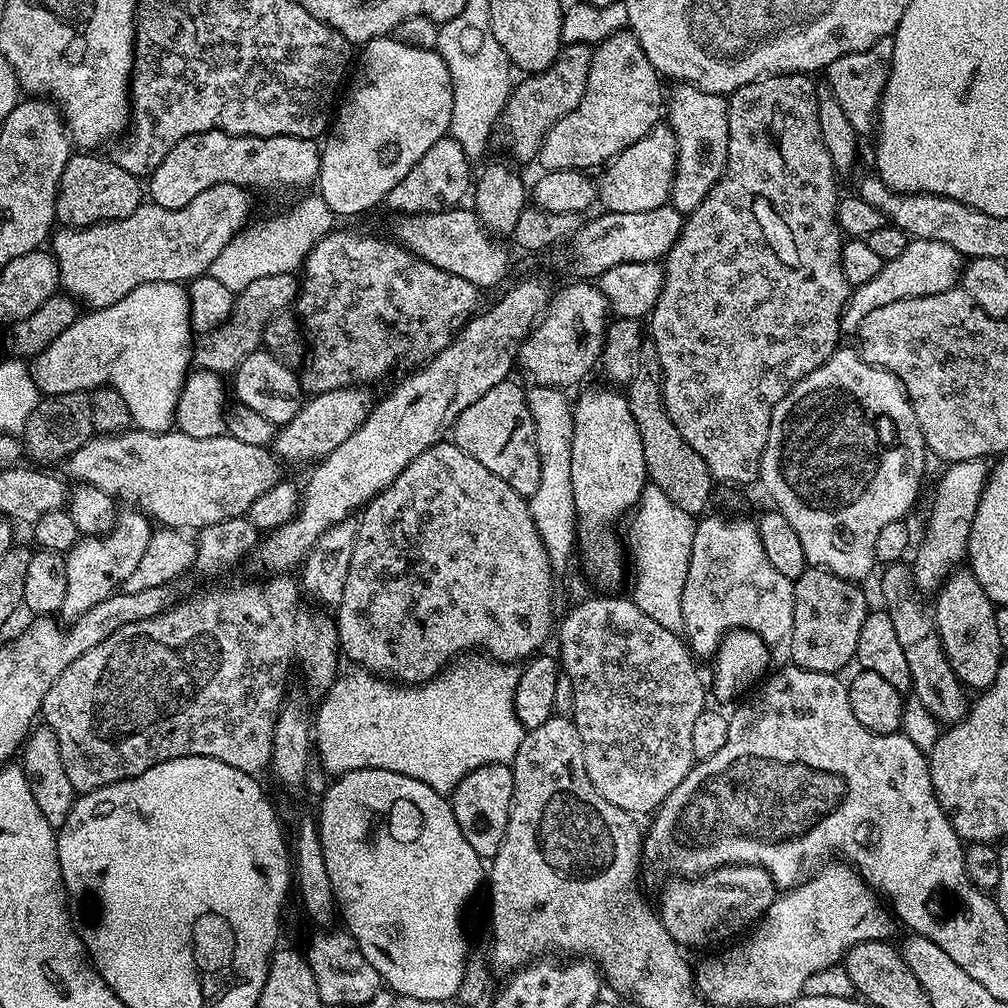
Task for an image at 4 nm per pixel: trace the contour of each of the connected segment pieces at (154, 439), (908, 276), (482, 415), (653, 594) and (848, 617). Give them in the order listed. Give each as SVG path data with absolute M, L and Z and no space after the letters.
M178 430L128 431L93 435L91 440L78 446L78 450L74 450L74 454L68 457L66 467L73 481L98 486L98 490L120 502L133 500L137 509L165 528L199 530L214 522L226 522L235 516L244 516L254 504L254 498L266 494L266 490L282 480L281 461L268 448L238 442L238 438L227 434L218 438L190 438L190 434L182 434Z
M909 239L906 250L902 250L898 258L886 260L882 270L878 270L878 274L870 278L870 282L855 285L851 289L848 302L844 305L844 313L840 315L841 333L859 333L866 314L870 314L878 306L887 306L889 302L902 302L902 298L942 294L957 287L965 263L965 257L960 256L958 250L954 250L954 246L946 242Z
M506 379L494 390L486 390L478 402L466 406L462 414L452 423L450 429L451 443L457 444L470 458L482 462L486 470L498 474L502 482L514 486L522 497L534 494L540 477L540 459L536 445L536 431L534 418L530 414L530 406L526 406L524 397L525 389L512 384L511 379Z
M651 482L644 485L644 492L640 496L640 503L634 509L634 515L631 517L632 525L628 528L628 536L632 539L632 548L630 544L630 556L636 559L636 585L630 591L630 598L640 607L642 614L650 614L650 618L654 618L654 622L666 626L666 630L677 634L684 632L684 618L682 616L682 590L686 590L686 574L690 570L690 550L694 546L694 530L698 523L697 517L686 514L686 510L681 510L679 506L674 506L674 502L670 502L670 498L666 498L666 494L662 494L662 490L658 490L658 486Z
M809 566L792 585L794 622L792 623L791 663L797 668L815 672L843 673L843 668L856 659L858 633L870 611L868 600L859 583L843 580L819 566Z

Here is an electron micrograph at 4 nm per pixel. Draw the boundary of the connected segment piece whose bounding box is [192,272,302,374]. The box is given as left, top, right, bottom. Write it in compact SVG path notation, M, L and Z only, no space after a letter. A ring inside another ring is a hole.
M291 272L286 274L266 274L266 278L254 278L250 286L246 286L235 297L232 313L228 321L211 329L195 341L192 358L195 367L209 372L221 374L235 373L237 366L249 356L251 352L261 347L264 331L274 318L276 312L291 309L295 305L297 296L302 291L302 284Z

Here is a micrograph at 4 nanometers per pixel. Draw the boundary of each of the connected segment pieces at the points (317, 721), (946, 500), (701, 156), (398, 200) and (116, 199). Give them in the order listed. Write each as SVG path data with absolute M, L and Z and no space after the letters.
M464 654L453 660L440 675L433 676L423 684L407 686L388 678L381 678L377 673L367 670L352 671L356 672L350 673L349 676L341 675L332 683L331 688L321 699L324 701L321 702L320 709L314 712L314 748L325 773L343 774L363 768L394 770L394 774L406 774L410 778L418 778L418 782L426 782L426 786L430 786L430 790L450 794L458 786L458 782L462 782L462 778L466 778L466 774L478 770L483 764L511 765L512 759L518 754L518 746L522 746L526 729L524 723L520 721L519 712L516 711L516 687L520 684L521 669L515 663L501 662L487 654Z
M987 459L963 460L957 464L948 464L945 469L940 476L944 484L936 488L936 497L932 500L932 513L929 514L928 525L924 528L924 537L921 540L919 537L910 560L912 578L921 593L935 593L940 585L957 571L958 566L965 563L970 526L978 510L982 485L988 478L990 464Z
M677 83L666 104L666 123L676 135L676 173L672 179L670 203L680 213L700 208L710 190L724 173L728 157L728 100L695 88L693 84Z
M451 135L443 136L434 142L434 146L430 146L430 150L426 150L426 154L422 154L422 158L418 158L414 170L410 170L410 174L406 174L406 178L402 178L394 190L390 190L387 207L392 207L396 214L443 212L445 208L457 207L467 192L469 195L474 180L471 167L473 165L459 142L452 139Z
M73 154L66 162L66 170L62 170L60 193L54 198L54 207L59 223L73 228L89 228L92 224L102 224L106 220L121 220L134 210L145 199L146 192L141 181L134 174L127 172L115 159L103 160L100 154Z

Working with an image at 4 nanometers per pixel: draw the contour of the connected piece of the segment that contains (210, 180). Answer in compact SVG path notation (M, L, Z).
M210 130L190 134L162 158L162 162L151 172L146 180L146 192L151 203L178 210L204 190L210 190L212 186L219 184L237 184L239 188L255 190L255 188L296 188L299 184L317 183L320 175L320 153L321 145L316 140L307 140L297 136L235 136L229 132Z

